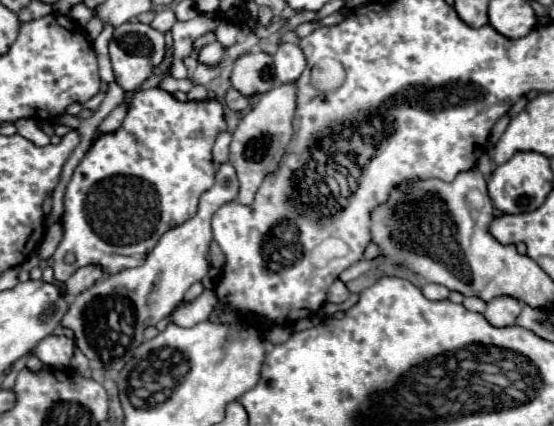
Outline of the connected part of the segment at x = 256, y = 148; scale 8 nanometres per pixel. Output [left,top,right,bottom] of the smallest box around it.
[229,83,297,205]

